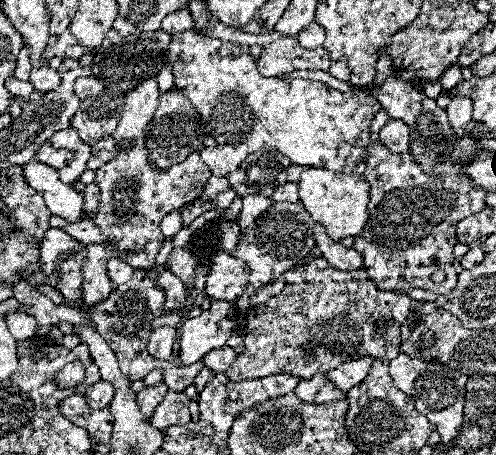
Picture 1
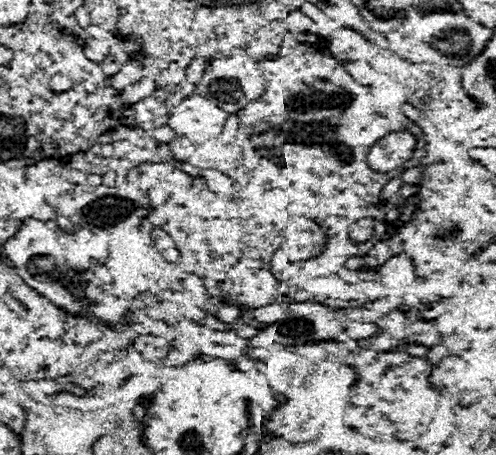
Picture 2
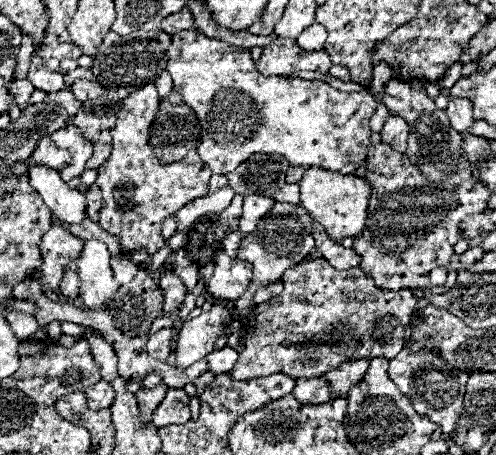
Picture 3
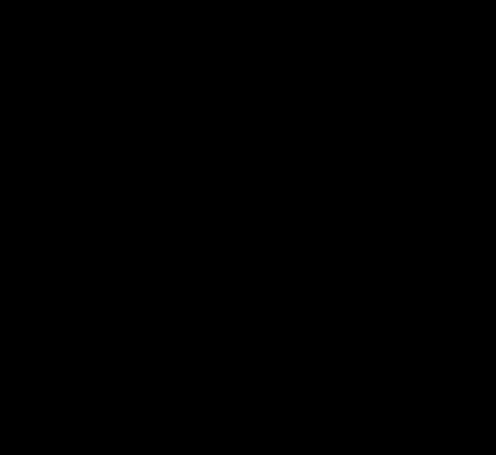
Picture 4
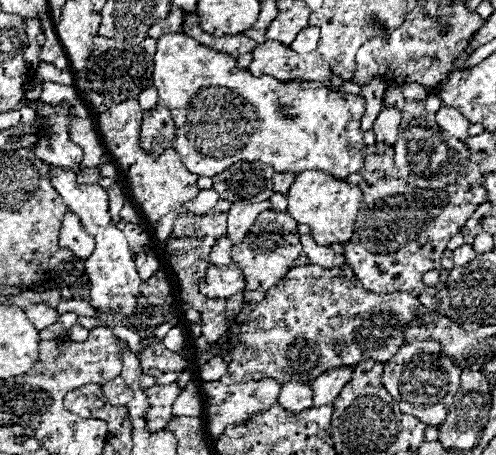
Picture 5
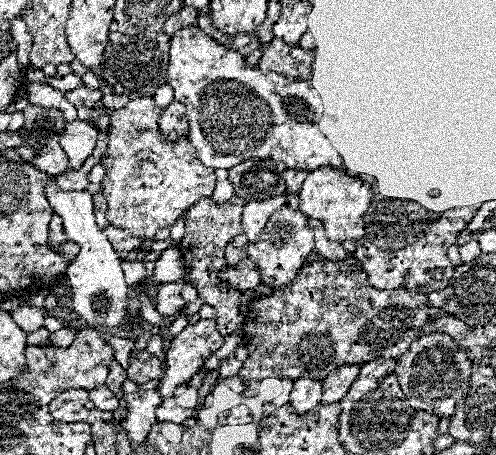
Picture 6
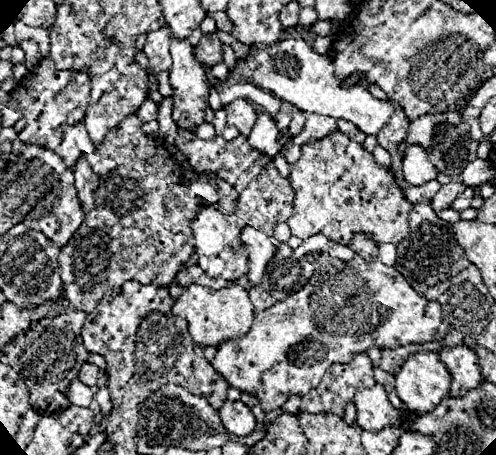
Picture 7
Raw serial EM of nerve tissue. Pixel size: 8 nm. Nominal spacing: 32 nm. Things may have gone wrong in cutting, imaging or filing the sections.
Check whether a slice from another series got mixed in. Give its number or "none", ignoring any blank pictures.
2

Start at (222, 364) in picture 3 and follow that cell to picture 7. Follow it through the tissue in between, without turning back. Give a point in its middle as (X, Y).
(148, 111)

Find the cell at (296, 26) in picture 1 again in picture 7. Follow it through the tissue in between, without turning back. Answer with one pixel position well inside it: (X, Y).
(374, 411)

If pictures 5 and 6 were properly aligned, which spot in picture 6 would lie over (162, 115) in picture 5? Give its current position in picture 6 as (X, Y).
(178, 110)

